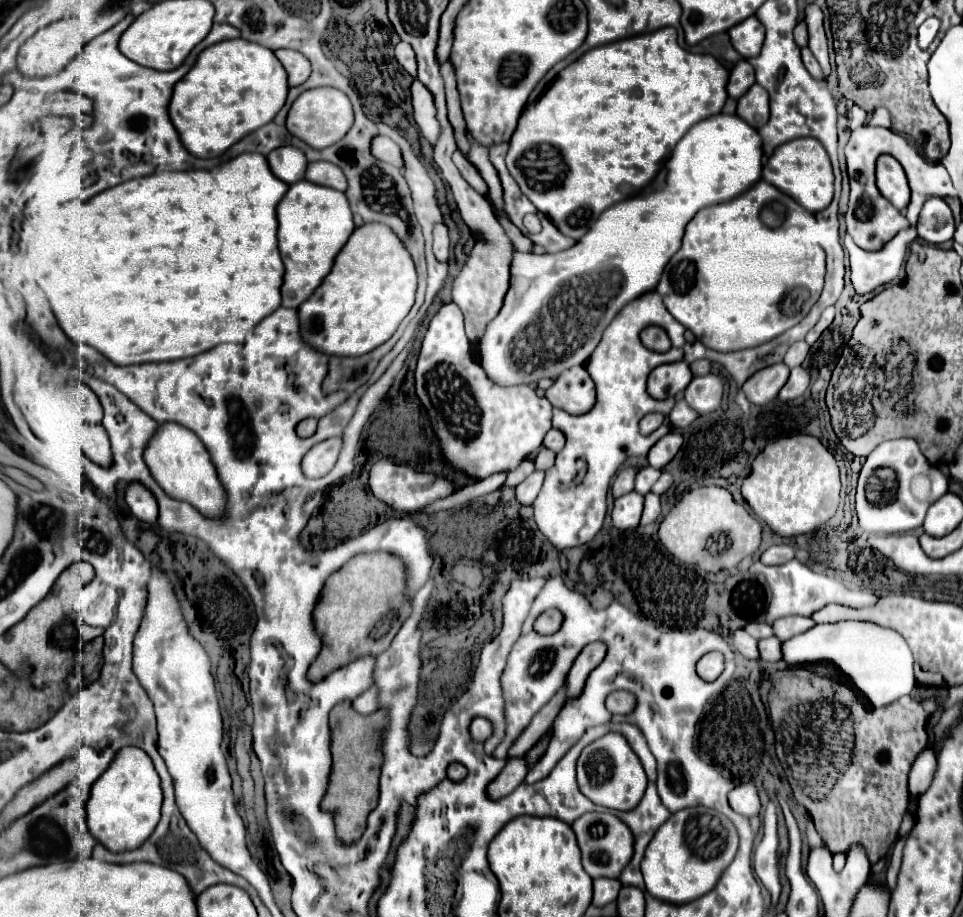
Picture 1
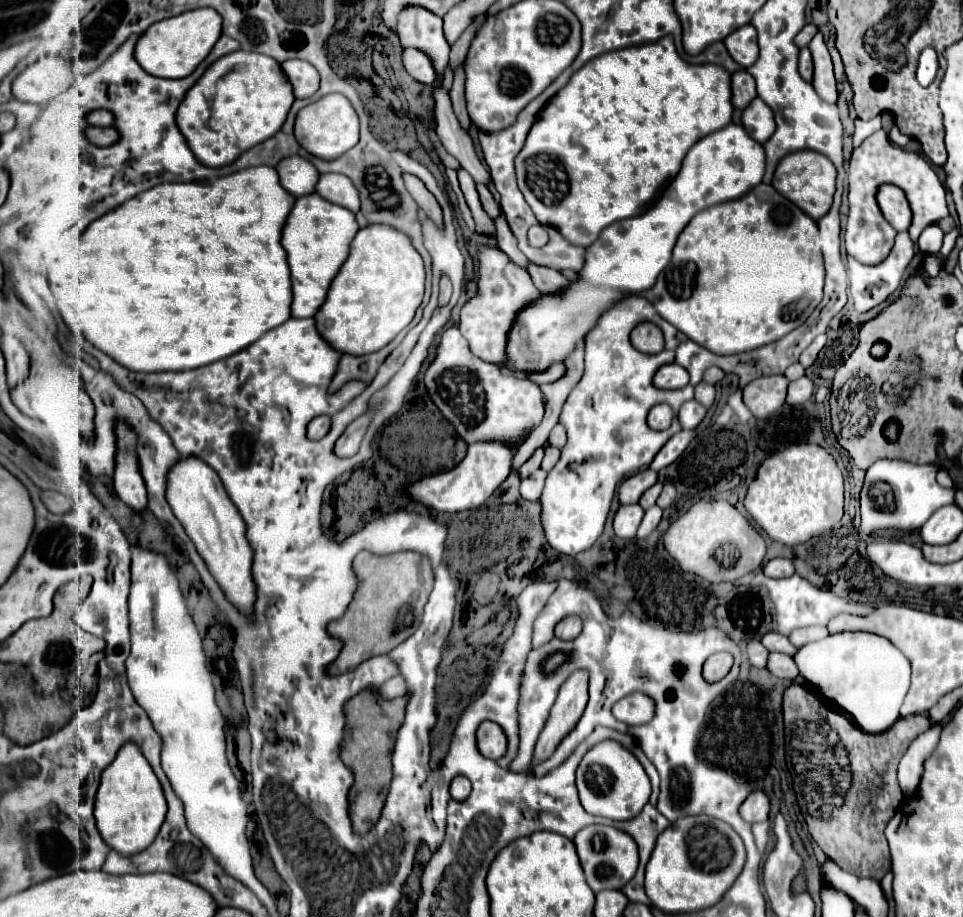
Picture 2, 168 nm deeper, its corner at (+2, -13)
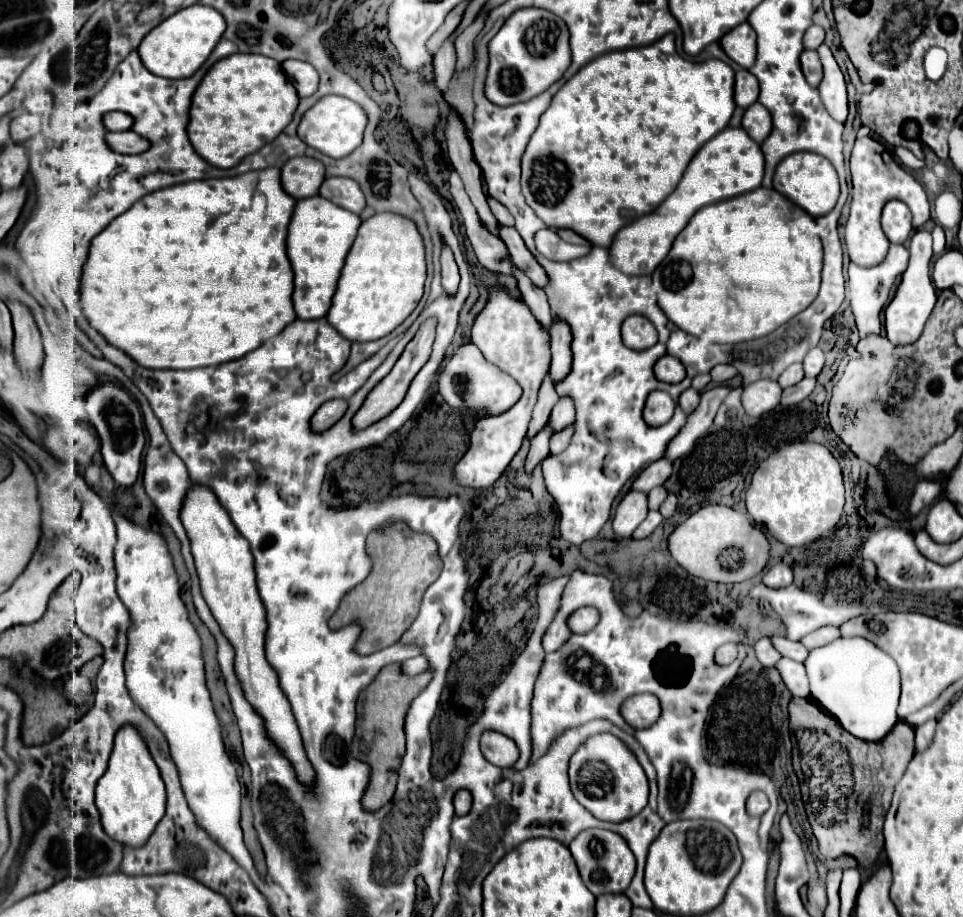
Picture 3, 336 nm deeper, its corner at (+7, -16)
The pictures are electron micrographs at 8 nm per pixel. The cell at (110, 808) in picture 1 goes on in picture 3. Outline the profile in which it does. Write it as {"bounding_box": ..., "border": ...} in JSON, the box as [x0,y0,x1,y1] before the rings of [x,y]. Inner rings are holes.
{"bounding_box":[95,726,165,848],"border":[[[123,726],[117,732],[109,768],[99,778],[95,788],[95,806],[101,814],[101,826],[105,828],[105,834],[131,848],[143,846],[165,814],[165,784],[145,742],[141,740],[143,738],[139,732],[131,726]]]}

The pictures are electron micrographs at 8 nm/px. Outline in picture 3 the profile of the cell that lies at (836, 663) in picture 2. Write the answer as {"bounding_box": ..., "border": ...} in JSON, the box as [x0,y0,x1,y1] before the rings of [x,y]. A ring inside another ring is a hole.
{"bounding_box":[803,638,901,742],"border":[[[837,638],[809,650],[803,664],[811,682],[811,696],[835,716],[849,734],[877,742],[899,722],[895,710],[901,692],[901,672],[897,662],[873,642],[865,638]]]}

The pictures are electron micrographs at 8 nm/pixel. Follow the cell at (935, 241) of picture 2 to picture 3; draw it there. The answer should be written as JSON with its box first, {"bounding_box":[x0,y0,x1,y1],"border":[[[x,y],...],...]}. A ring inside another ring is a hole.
{"bounding_box":[885,230,937,344],"border":[[[917,230],[911,238],[909,250],[911,250],[909,268],[905,270],[905,274],[901,278],[901,284],[897,288],[893,302],[885,310],[885,330],[887,330],[887,338],[893,344],[913,344],[921,336],[923,324],[929,318],[929,314],[935,306],[935,300],[937,300],[937,296],[935,296],[937,290],[935,290],[935,286],[931,286],[931,276],[929,276],[929,260],[933,256],[931,234],[925,230]]]}

